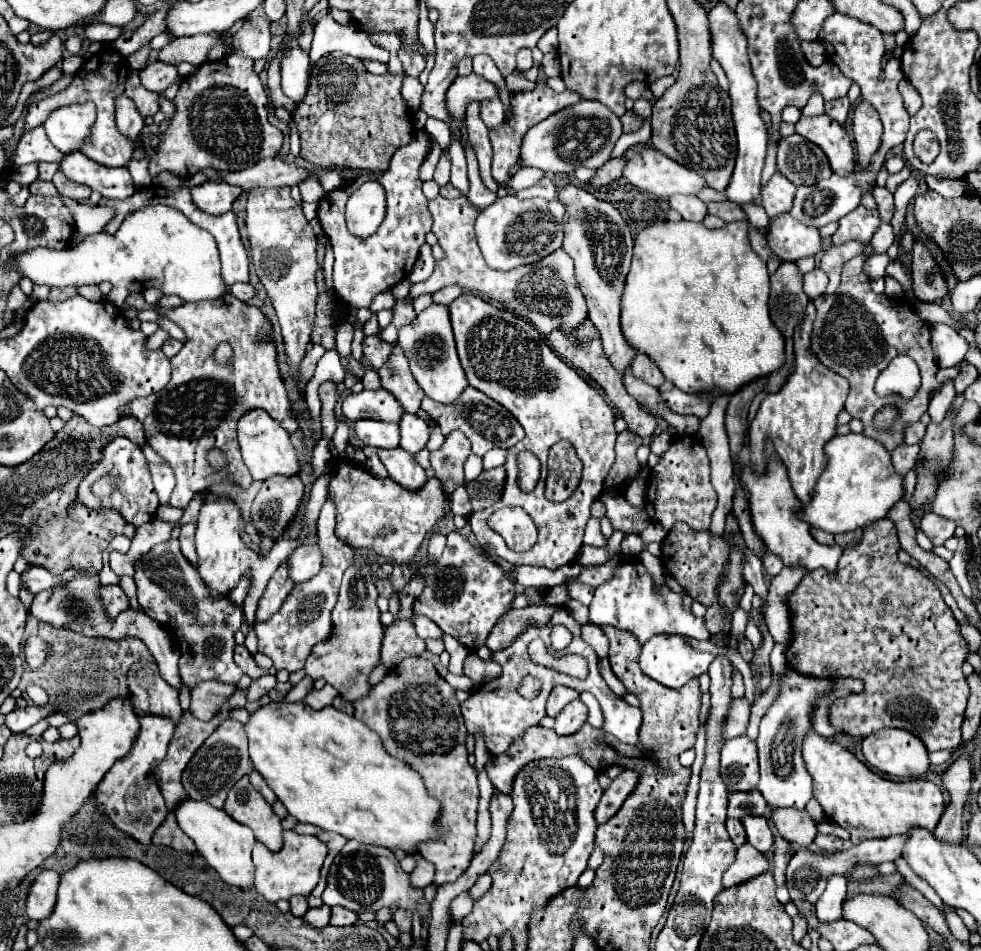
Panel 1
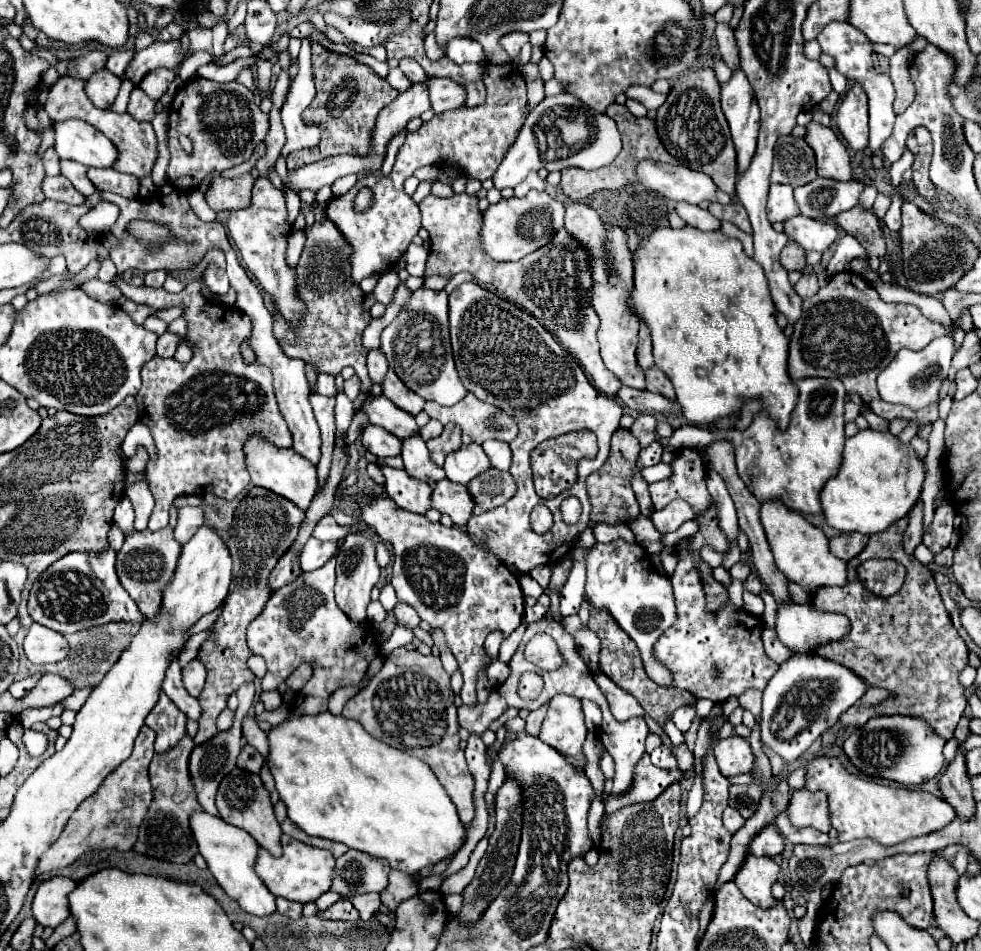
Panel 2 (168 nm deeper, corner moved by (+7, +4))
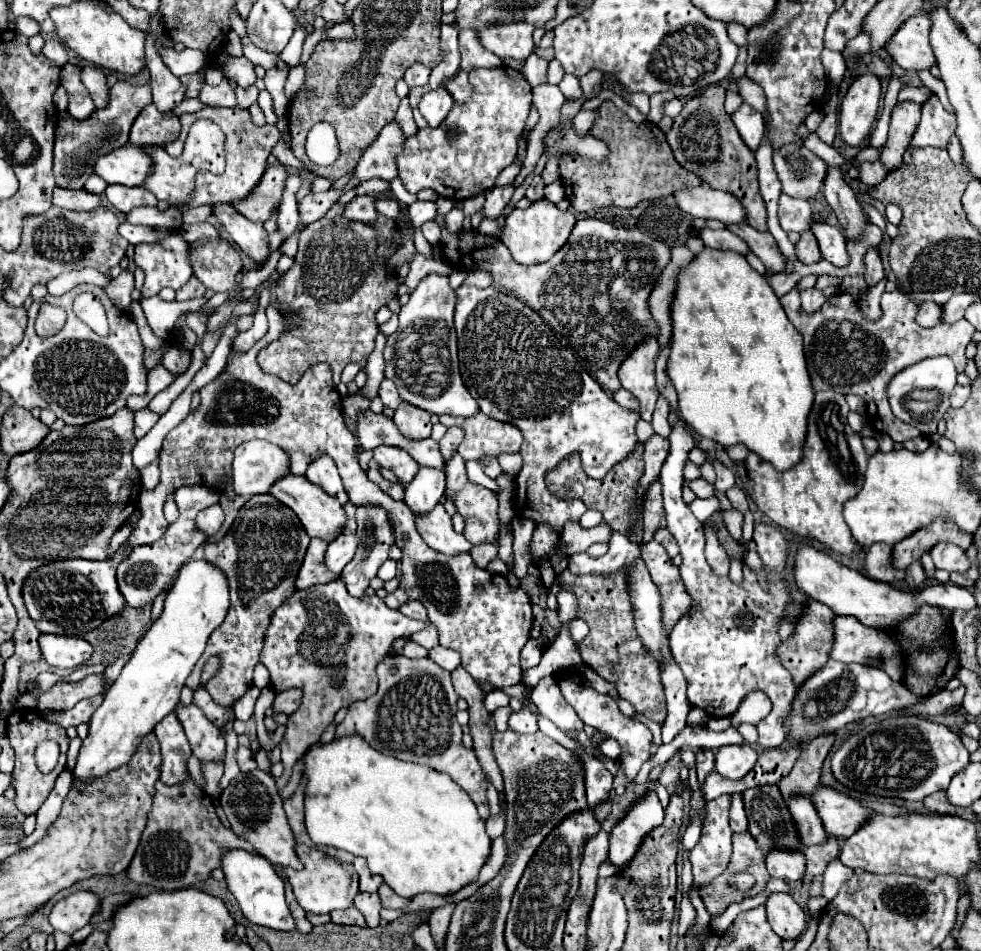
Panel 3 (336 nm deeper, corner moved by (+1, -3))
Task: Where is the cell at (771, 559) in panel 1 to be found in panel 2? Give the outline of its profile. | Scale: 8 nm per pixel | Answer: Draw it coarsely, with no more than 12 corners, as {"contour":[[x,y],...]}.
{"contour":[[791,601],[777,605],[775,631],[791,651],[841,639],[849,621]]}

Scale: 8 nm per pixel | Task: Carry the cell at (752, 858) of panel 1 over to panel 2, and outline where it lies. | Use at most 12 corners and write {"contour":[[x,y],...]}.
{"contour":[[747,855],[733,881],[751,903],[771,907],[779,865]]}

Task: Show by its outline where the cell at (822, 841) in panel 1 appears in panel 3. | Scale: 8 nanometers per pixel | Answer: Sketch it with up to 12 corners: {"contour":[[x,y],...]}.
{"contour":[[793,794],[787,804],[805,846],[825,842],[811,796]]}

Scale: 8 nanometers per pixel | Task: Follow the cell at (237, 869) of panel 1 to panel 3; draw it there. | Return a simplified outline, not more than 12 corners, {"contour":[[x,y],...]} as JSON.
{"contour":[[245,850],[223,858],[231,894],[251,924],[295,930],[283,880]]}

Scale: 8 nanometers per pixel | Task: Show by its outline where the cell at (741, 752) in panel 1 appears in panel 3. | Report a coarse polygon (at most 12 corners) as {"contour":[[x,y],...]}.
{"contour":[[749,744],[721,746],[715,770],[729,780],[755,766]]}

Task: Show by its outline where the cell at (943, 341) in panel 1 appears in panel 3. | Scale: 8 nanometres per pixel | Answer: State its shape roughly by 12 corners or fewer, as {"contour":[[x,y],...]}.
{"contour":[[927,358],[889,384],[893,414],[933,436],[957,384],[951,358]]}

